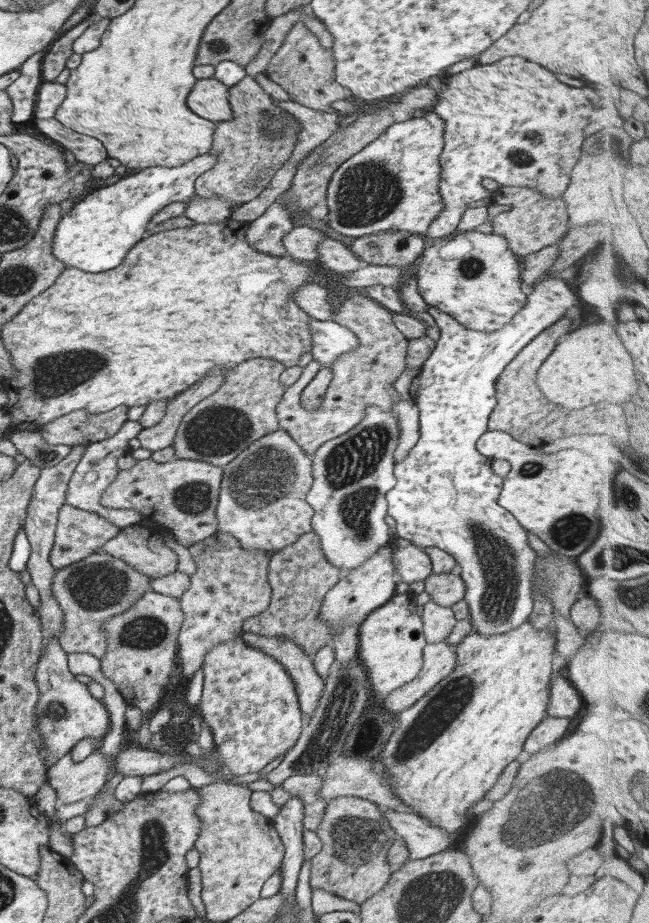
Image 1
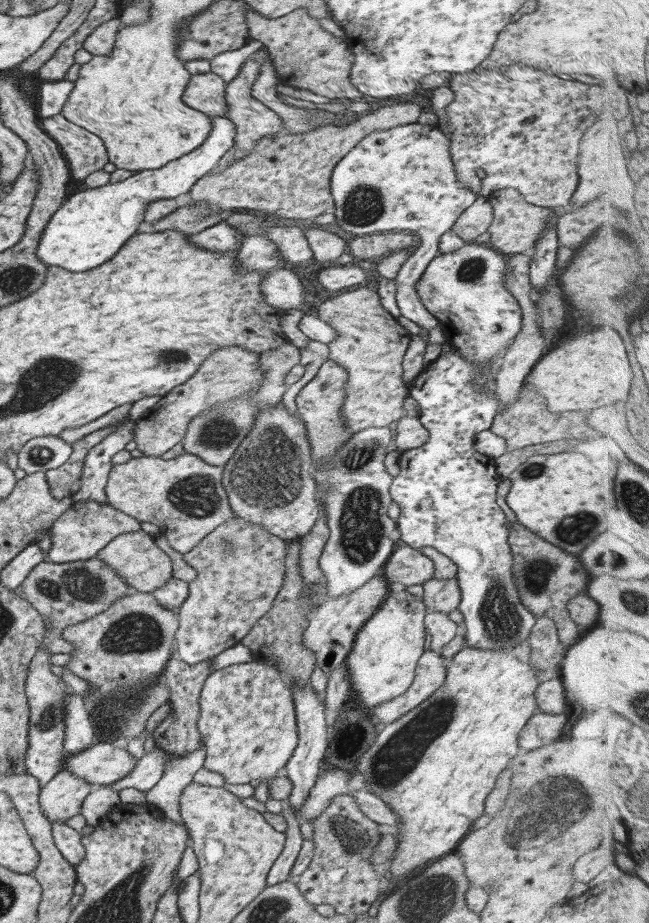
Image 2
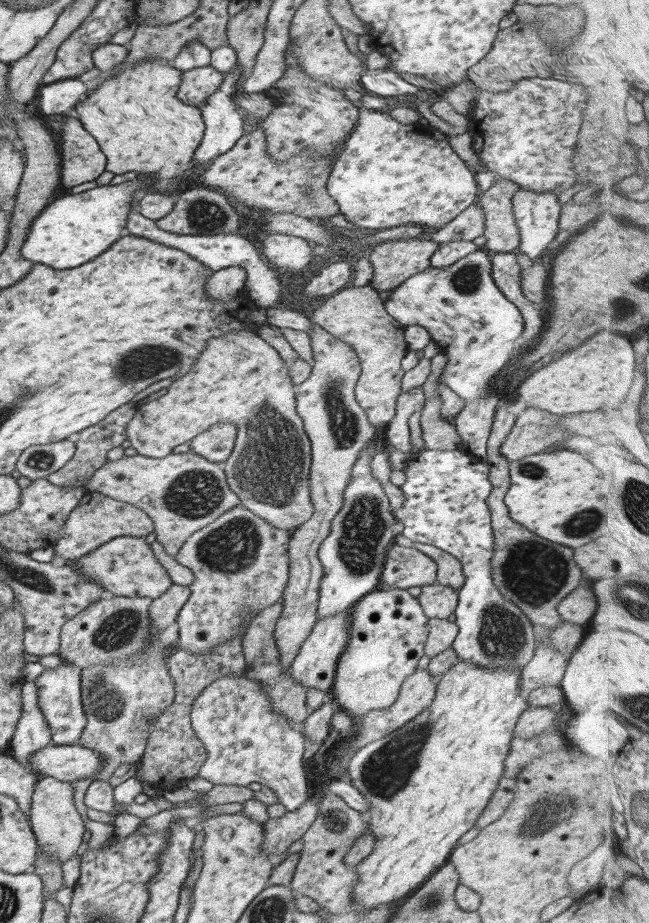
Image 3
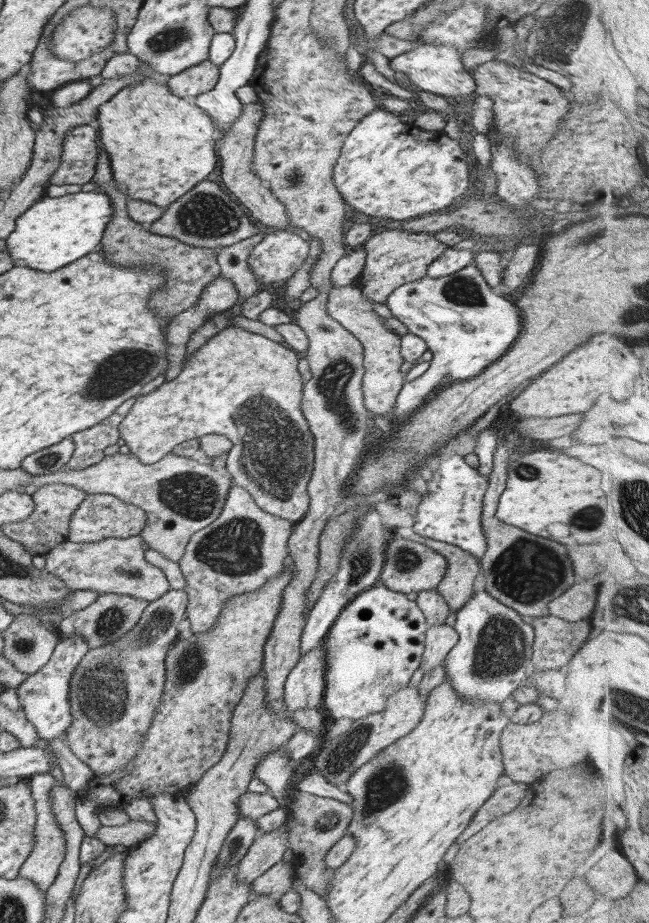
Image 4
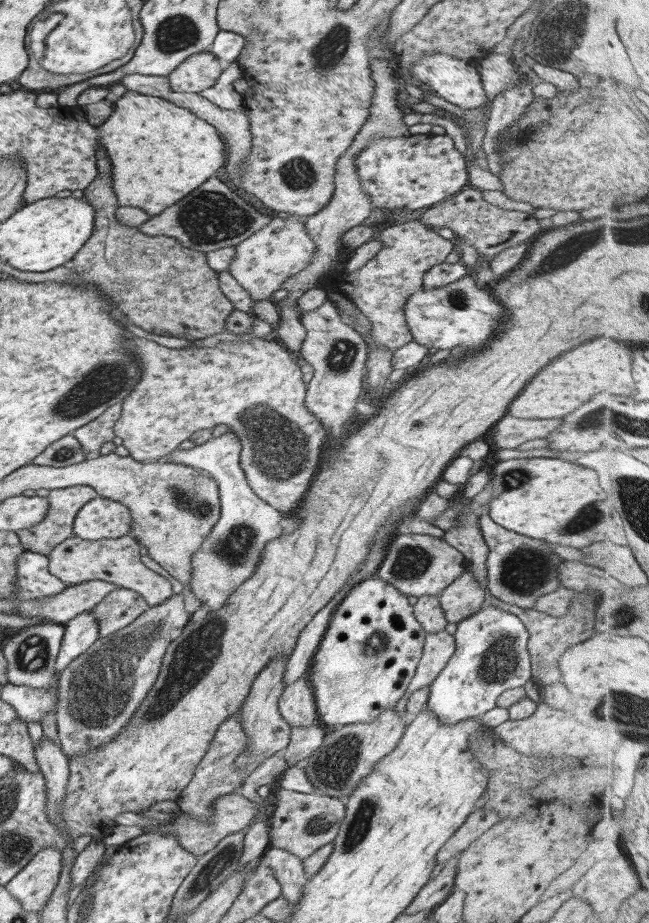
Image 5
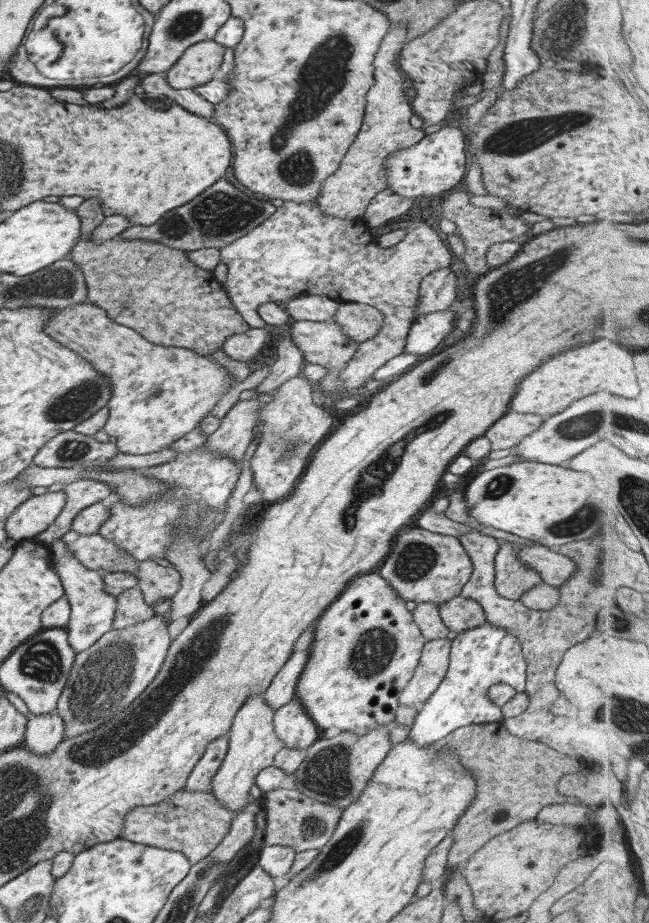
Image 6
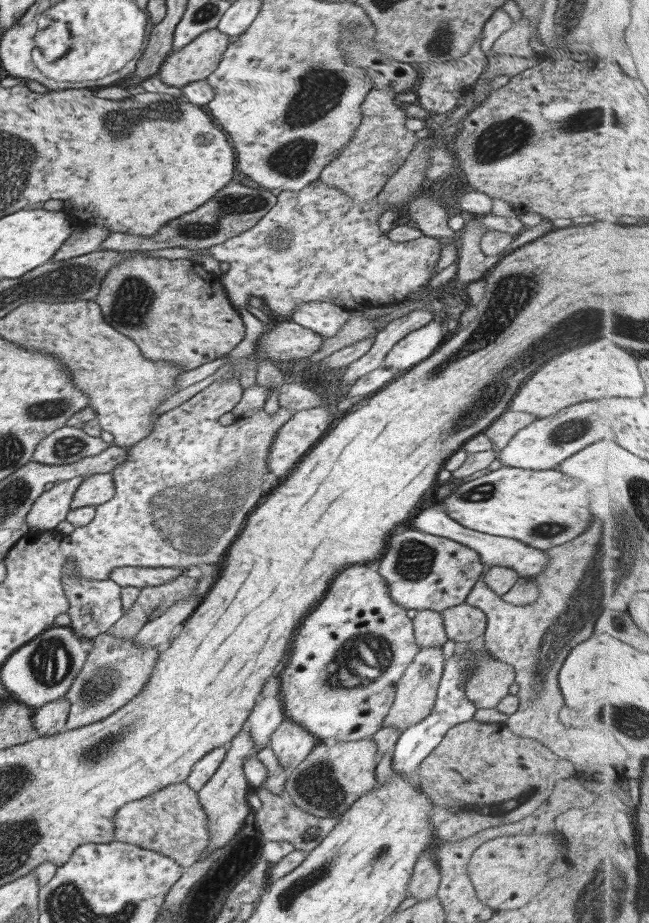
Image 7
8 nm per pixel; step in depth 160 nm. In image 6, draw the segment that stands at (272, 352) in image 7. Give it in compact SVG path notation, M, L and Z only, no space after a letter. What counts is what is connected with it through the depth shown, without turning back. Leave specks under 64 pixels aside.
M333 320L328 322L297 321L287 332L291 343L299 349L306 363L315 364L315 366L321 366L328 370L328 374L317 381L314 389L319 390L325 398L329 397L332 400L338 398L338 390L344 390L339 382L339 372L353 358L352 356L355 354L358 344L351 341L351 339L347 339L347 336L343 335L341 327Z

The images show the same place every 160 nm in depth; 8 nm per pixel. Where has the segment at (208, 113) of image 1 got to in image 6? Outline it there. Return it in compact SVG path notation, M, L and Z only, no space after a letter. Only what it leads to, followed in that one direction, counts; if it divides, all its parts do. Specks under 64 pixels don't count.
M202 40L188 46L163 73L166 83L175 90L194 89L211 81L221 64L224 48L214 40Z

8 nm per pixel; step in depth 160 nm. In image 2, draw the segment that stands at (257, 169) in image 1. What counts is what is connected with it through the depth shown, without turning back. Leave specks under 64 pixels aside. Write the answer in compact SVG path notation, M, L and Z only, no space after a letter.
M254 54L249 55L241 65L238 75L226 83L224 88L224 98L225 103L227 103L225 116L229 117L236 126L236 135L233 146L221 156L221 160L219 160L216 168L211 171L221 172L229 164L241 159L243 155L247 154L255 146L257 140L262 136L283 132L281 119L278 117L278 114L275 114L261 102L251 97L251 85L258 72L259 64L255 62Z

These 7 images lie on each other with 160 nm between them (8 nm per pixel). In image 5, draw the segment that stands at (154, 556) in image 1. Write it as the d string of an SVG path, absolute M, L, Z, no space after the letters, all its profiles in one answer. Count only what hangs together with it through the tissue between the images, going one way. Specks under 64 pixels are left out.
M72 534L48 552L48 571L66 586L79 585L87 581L109 582L115 587L140 594L148 607L157 606L172 595L170 583L140 561L140 547L141 544L129 534L119 538L100 538L94 541L83 540Z

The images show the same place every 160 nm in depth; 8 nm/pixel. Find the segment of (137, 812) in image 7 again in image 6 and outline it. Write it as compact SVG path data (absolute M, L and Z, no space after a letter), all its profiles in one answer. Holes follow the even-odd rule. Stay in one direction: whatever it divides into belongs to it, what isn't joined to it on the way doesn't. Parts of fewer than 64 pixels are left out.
M179 789L169 798L151 806L137 807L127 812L122 823L120 838L144 846L158 847L183 854L193 865L206 858L220 844L231 828L236 814L225 809L210 793L187 792ZM173 800L187 800L185 806Z

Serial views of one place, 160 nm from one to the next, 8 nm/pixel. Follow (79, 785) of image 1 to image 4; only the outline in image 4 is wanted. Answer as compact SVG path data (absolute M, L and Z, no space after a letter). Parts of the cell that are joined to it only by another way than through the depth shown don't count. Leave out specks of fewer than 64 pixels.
M50 773L32 774L28 779L29 792L33 798L33 810L35 810L34 844L31 853L19 867L18 876L30 879L39 890L46 888L55 880L59 865L65 856L65 839L62 831L55 823L55 817L51 813L51 801L49 801L49 790L53 788L54 779Z

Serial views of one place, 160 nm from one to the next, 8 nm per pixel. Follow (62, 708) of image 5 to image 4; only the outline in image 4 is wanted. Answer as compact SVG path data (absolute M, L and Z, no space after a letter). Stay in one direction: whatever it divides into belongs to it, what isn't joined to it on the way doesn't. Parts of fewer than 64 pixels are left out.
M169 589L143 609L137 624L112 644L88 649L73 669L68 690L69 712L73 719L63 734L70 751L95 775L109 773L130 761L145 738L147 727L159 704L165 682L164 658L169 644L177 638L175 625L185 617L186 592Z

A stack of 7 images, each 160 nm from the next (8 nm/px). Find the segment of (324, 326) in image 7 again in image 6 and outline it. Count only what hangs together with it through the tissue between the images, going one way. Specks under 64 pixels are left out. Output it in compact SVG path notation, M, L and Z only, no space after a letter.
M321 294L305 295L285 303L285 313L297 321L332 321L337 303Z

